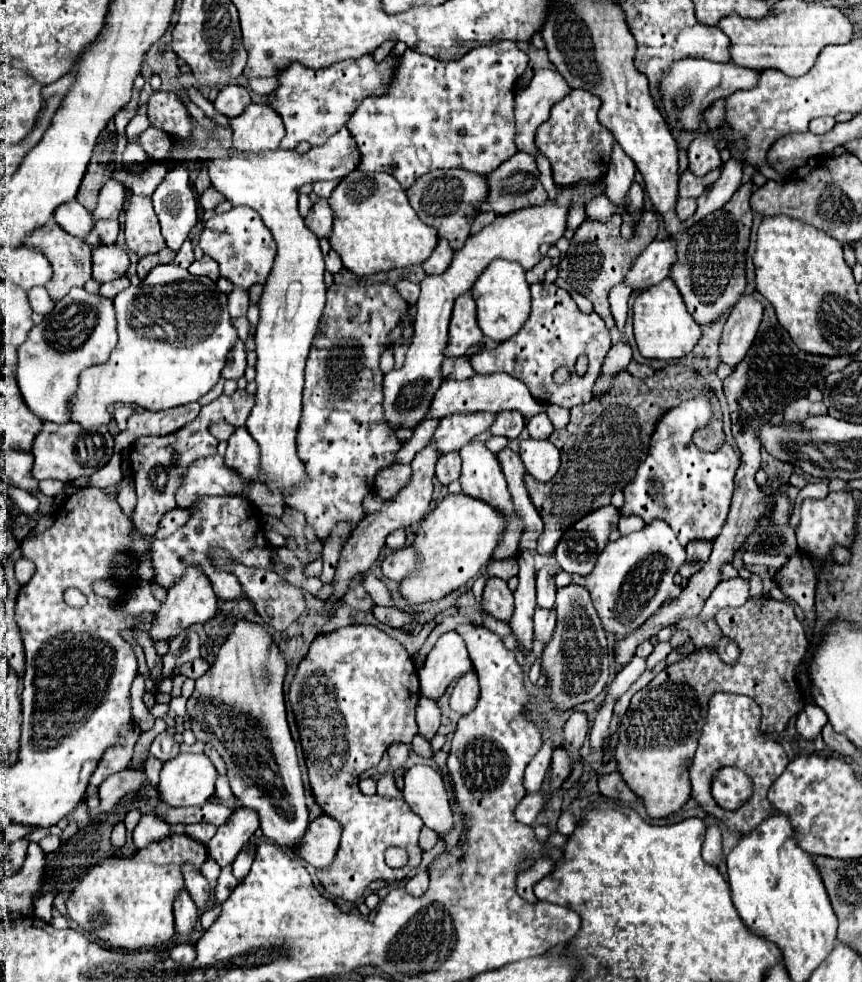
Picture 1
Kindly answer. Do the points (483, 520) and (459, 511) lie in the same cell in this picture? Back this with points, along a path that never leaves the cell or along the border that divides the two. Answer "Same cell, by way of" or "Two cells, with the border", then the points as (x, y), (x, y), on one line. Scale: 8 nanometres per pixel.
Same cell, by way of (481, 520)

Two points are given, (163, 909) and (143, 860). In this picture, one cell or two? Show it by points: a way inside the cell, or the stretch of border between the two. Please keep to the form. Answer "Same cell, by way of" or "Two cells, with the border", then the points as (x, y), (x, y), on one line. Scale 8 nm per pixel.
Same cell, by way of (158, 904)

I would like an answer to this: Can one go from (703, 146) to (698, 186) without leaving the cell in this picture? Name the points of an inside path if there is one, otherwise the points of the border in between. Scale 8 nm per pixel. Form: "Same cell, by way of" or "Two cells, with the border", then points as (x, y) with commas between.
Two cells, with the border (688, 169), (693, 174), (695, 174), (695, 176), (701, 177), (706, 176), (709, 172), (712, 172), (717, 168), (722, 167)

